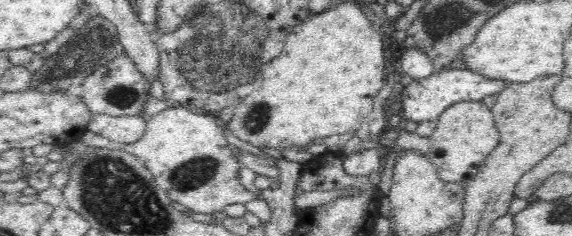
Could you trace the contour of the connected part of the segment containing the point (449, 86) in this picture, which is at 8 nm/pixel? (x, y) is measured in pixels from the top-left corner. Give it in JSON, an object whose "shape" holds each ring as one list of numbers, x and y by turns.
{"shape":[[441,68,431,76,421,80,413,79,405,86,402,90,402,109,398,118,418,123,435,120,441,116,444,110,447,110,447,107,453,106,453,104,481,101,487,96,499,94,503,88,505,88,505,82,484,77,473,70]]}

